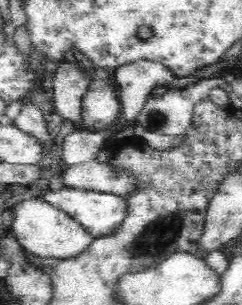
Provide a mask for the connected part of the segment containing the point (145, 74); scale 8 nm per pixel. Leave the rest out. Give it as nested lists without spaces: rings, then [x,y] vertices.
[[[145,58],[114,67],[111,77],[111,84],[121,102],[121,115],[126,123],[136,121],[137,114],[156,86],[170,86],[175,78],[165,66]]]

